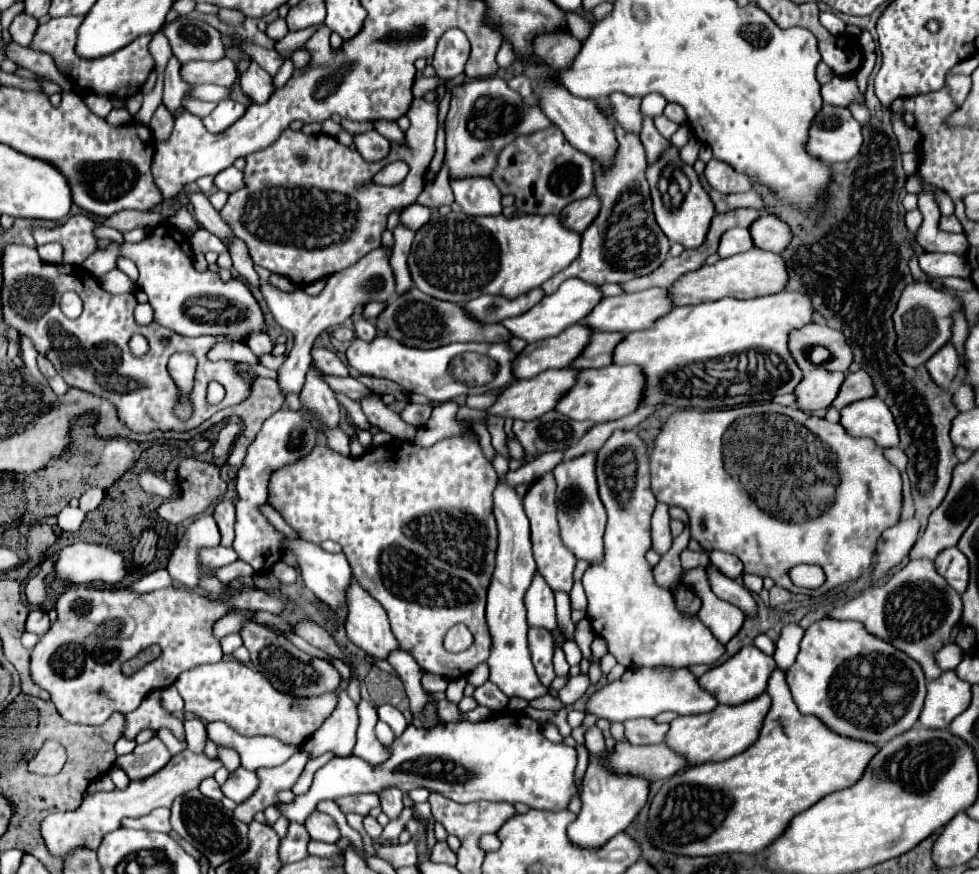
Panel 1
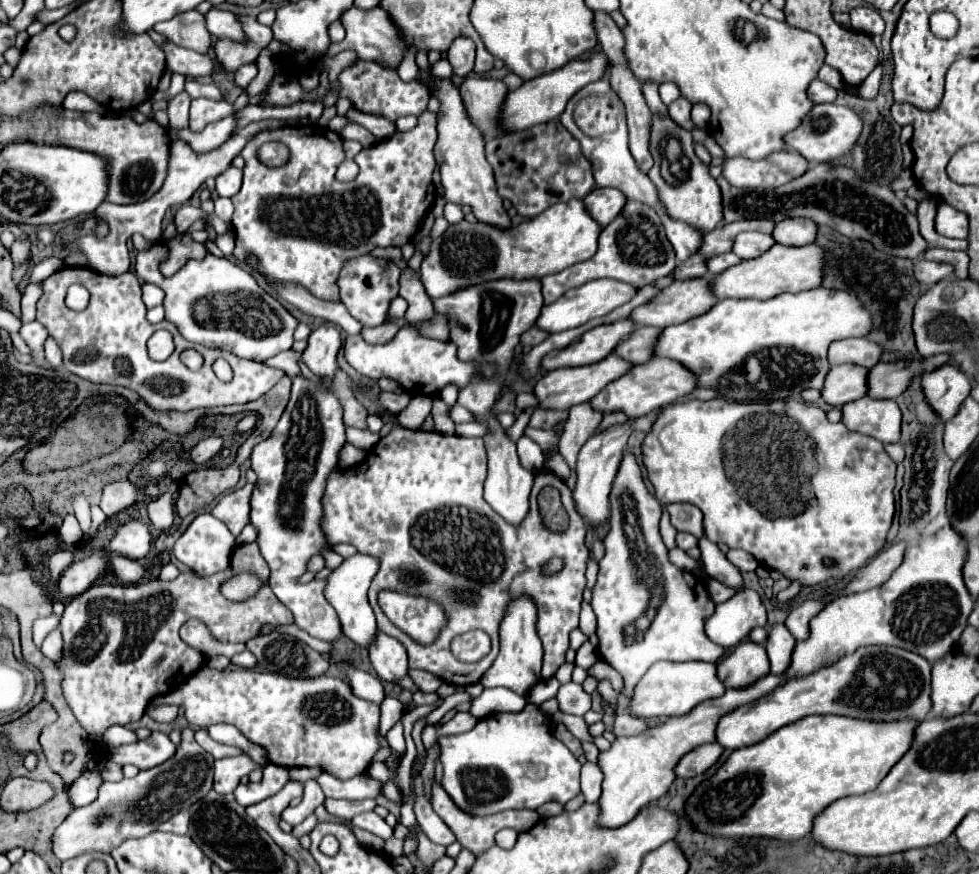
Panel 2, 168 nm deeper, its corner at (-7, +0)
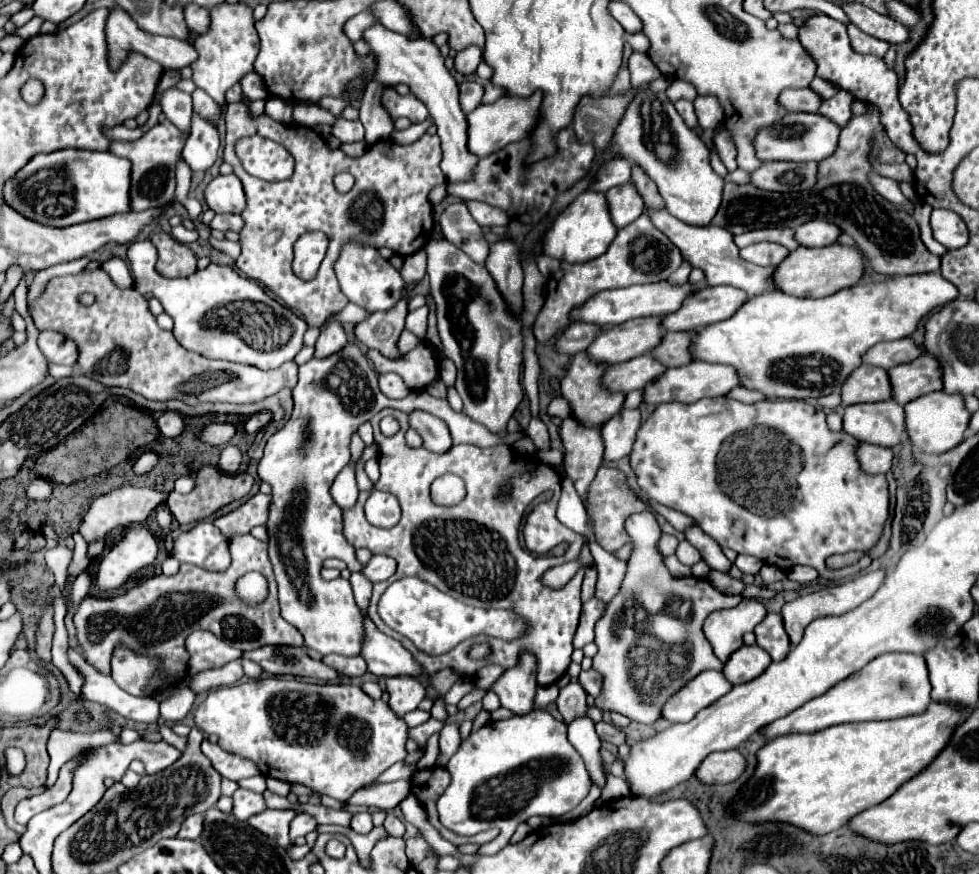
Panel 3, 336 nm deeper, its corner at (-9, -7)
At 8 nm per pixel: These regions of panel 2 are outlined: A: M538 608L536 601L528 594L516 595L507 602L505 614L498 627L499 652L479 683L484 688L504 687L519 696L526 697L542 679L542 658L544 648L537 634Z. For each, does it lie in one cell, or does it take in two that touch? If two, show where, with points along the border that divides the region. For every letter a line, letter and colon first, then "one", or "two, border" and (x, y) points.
A: one

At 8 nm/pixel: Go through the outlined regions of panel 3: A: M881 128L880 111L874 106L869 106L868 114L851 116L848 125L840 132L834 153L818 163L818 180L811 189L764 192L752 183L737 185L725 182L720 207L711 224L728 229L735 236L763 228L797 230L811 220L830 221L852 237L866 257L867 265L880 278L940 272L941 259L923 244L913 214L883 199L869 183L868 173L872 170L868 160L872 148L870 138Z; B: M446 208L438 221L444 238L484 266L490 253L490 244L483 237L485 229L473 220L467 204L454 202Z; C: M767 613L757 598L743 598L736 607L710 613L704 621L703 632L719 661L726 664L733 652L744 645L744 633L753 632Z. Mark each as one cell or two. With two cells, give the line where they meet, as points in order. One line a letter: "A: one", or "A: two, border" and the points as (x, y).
A: one
B: one
C: one

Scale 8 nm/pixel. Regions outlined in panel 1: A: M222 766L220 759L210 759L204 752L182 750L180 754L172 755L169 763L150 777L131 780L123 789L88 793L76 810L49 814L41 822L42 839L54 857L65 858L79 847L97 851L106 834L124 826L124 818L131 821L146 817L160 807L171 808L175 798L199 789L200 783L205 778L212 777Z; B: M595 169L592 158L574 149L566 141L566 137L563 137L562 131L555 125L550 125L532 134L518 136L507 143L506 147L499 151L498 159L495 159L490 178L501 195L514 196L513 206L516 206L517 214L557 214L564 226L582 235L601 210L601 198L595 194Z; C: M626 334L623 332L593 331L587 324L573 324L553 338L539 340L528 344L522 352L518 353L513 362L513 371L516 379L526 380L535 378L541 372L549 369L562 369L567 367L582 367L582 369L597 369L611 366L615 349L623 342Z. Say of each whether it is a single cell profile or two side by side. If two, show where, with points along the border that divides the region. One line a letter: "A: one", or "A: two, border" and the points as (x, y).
A: one
B: two, border (594, 193), (592, 192), (587, 197), (571, 201), (559, 215)
C: two, border (593, 331), (588, 345), (571, 366)

